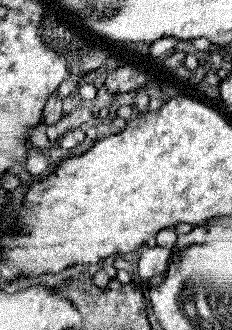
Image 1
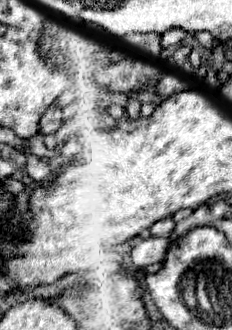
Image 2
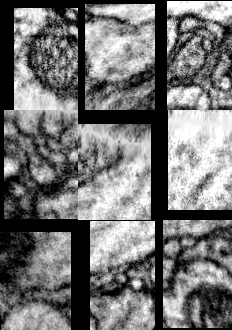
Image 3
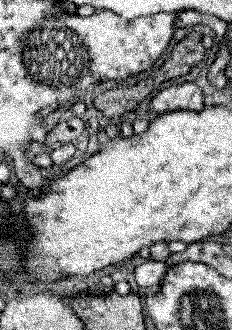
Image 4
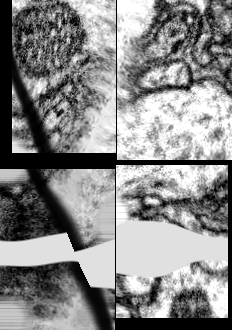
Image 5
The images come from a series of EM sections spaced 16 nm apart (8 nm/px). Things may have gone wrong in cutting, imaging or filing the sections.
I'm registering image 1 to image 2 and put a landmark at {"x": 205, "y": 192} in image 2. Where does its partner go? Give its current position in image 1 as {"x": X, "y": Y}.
{"x": 201, "y": 214}

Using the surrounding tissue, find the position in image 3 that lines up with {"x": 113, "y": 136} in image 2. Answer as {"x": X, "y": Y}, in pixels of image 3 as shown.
{"x": 118, "y": 169}

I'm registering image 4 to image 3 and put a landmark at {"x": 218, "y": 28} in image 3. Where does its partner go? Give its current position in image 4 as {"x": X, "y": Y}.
{"x": 219, "y": 24}

